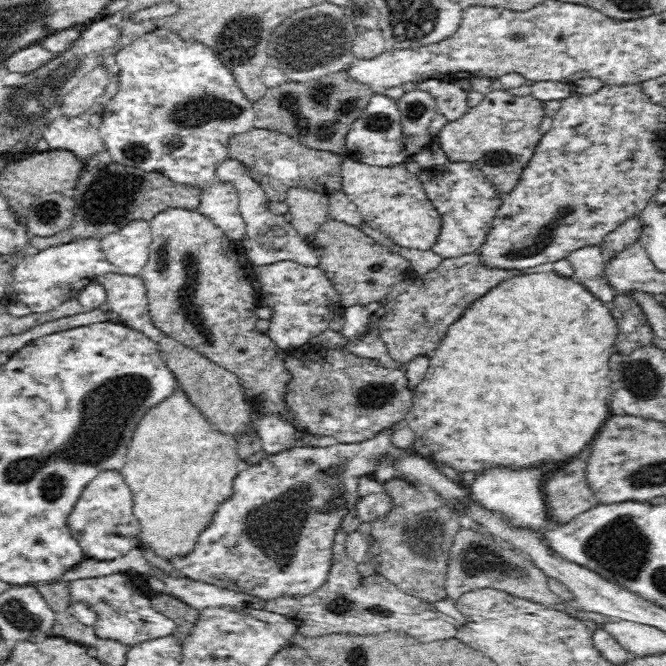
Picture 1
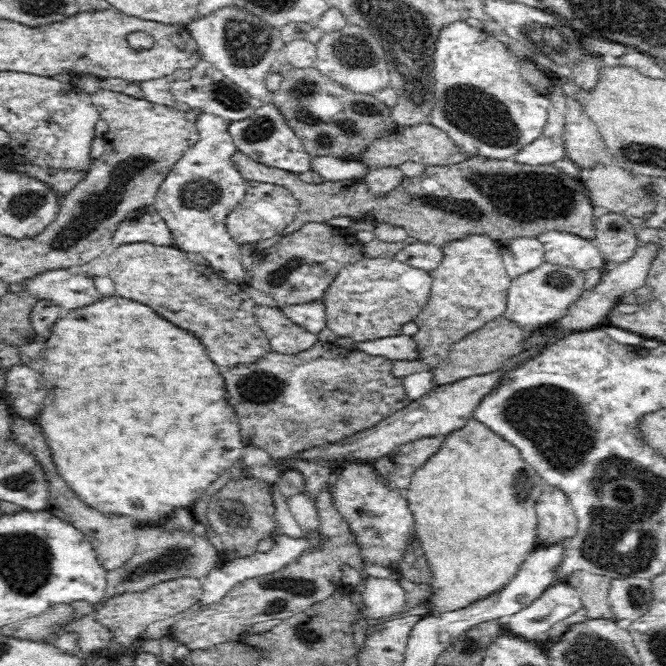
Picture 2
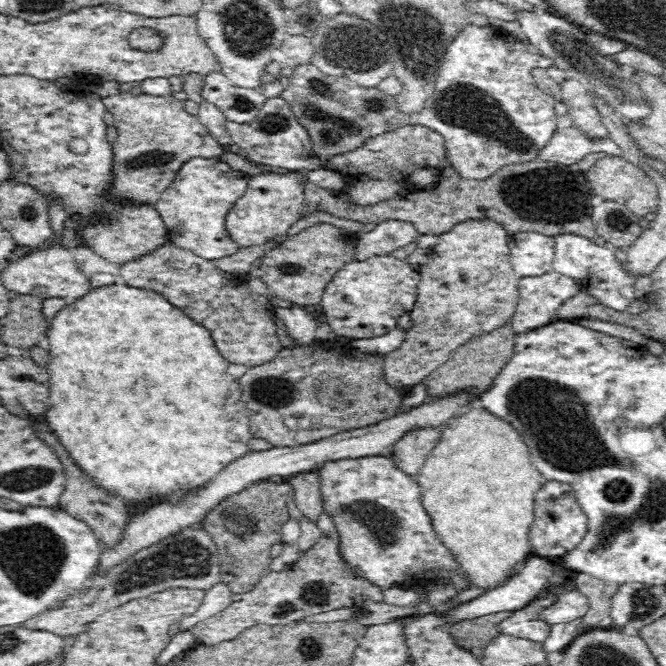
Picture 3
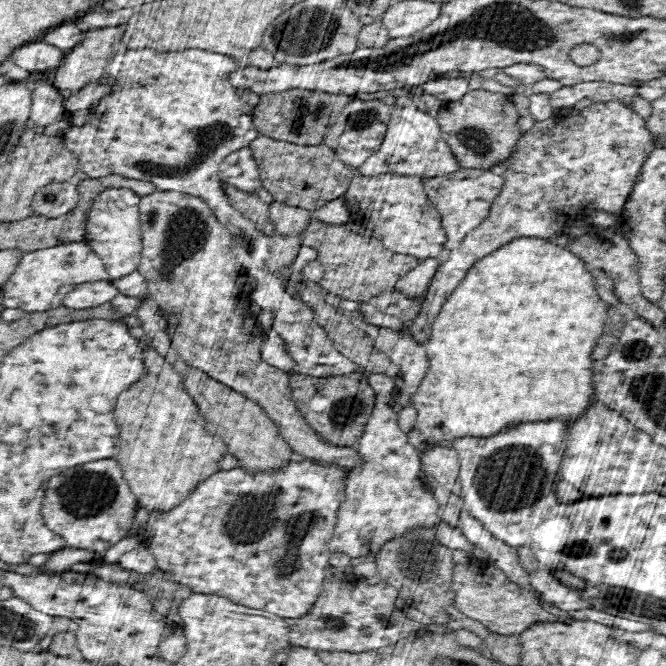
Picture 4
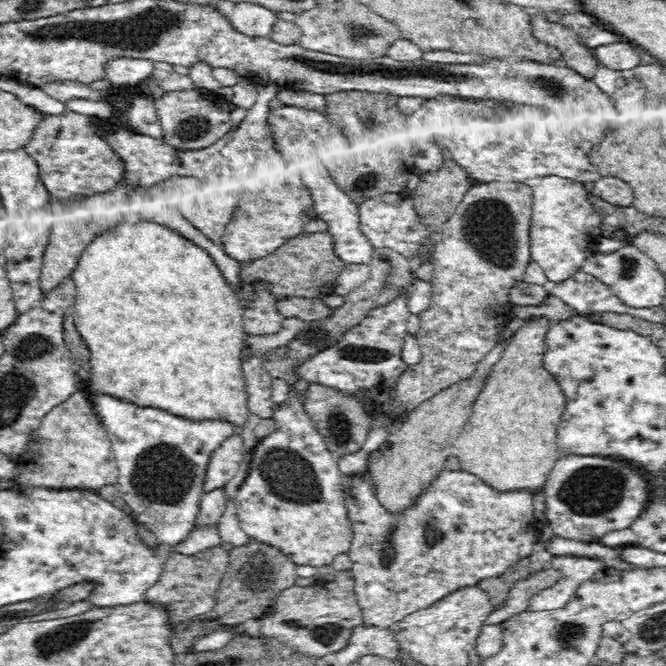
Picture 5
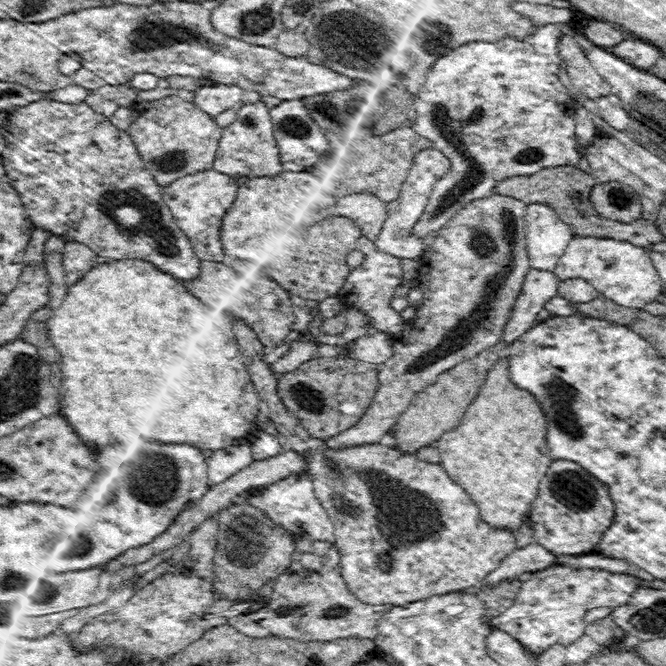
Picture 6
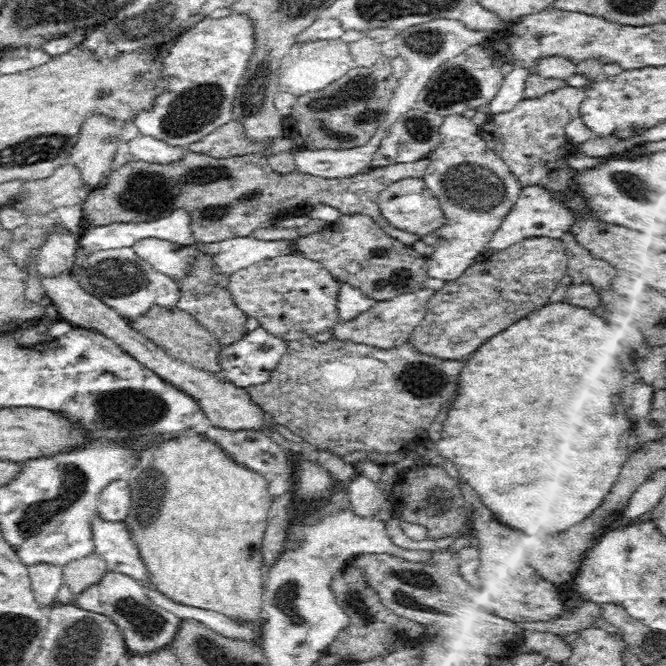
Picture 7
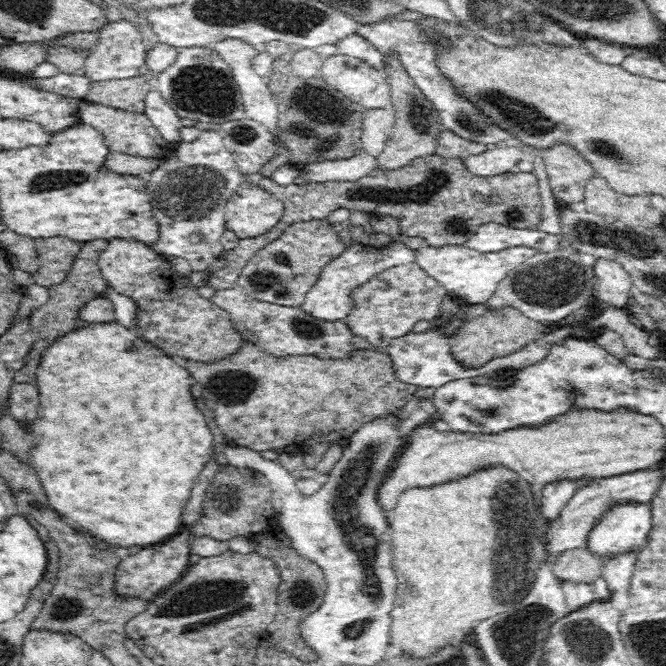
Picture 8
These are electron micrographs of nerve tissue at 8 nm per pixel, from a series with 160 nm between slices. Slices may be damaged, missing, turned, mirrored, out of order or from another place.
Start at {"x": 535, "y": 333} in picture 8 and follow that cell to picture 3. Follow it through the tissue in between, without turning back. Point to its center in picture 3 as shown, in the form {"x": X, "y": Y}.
{"x": 475, "y": 365}

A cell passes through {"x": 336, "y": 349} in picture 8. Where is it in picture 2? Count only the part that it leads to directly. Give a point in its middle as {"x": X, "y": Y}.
{"x": 284, "y": 336}

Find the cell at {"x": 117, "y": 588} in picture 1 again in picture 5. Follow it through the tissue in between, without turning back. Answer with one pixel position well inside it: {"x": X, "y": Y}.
{"x": 554, "y": 643}

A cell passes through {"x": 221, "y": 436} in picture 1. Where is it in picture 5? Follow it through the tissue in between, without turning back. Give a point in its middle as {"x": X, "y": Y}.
{"x": 511, "y": 442}

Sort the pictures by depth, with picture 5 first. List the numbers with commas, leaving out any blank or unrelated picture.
5, 4, 6, 1, 3, 2, 7, 8

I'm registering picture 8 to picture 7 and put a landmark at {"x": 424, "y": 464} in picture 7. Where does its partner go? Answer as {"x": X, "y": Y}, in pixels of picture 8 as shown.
{"x": 244, "y": 470}

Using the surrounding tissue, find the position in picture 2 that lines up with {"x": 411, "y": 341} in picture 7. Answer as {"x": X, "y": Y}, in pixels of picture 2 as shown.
{"x": 257, "y": 347}

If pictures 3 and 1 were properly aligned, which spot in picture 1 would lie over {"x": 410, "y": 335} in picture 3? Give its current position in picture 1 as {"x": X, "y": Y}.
{"x": 255, "y": 335}

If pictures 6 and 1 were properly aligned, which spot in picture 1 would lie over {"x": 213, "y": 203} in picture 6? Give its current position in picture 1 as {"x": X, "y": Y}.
{"x": 449, "y": 198}

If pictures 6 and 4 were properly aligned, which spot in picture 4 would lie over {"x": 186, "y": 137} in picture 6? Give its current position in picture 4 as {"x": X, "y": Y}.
{"x": 476, "y": 132}

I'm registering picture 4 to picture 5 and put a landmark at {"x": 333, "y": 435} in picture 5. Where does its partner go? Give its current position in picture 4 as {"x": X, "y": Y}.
{"x": 337, "y": 436}

